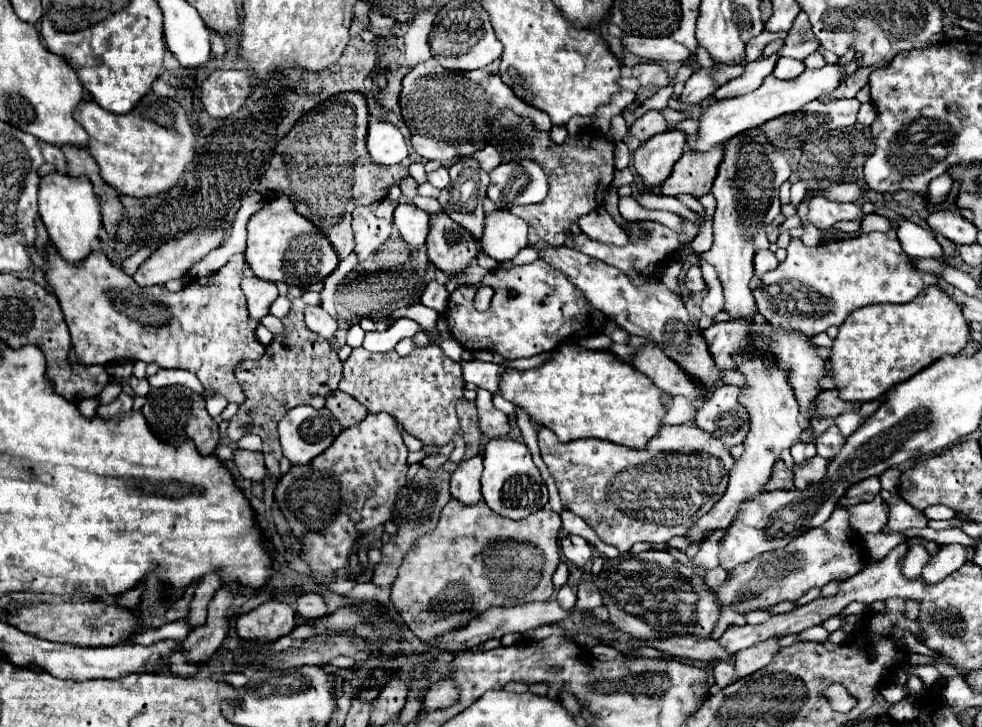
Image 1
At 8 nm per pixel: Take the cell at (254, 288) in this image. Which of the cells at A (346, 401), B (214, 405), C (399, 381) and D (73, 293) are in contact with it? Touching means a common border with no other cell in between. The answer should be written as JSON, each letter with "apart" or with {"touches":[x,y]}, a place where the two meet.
{"A":"apart","B":"apart","C":"apart","D":{"touches":[245,297]}}

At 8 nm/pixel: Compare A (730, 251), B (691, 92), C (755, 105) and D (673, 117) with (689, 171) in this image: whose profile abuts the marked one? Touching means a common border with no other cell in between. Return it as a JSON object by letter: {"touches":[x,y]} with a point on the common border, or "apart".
{"A":{"touches":[718,167]},"B":"apart","C":{"touches":[704,151]},"D":"apart"}

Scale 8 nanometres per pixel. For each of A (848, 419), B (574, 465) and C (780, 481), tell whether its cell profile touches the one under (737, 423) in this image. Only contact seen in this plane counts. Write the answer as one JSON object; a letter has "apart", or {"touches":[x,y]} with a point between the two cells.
{"A":"apart","B":{"touches":[711,435]},"C":"apart"}

